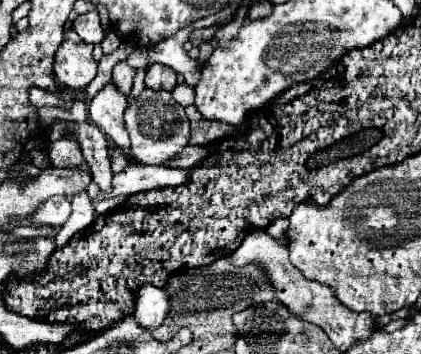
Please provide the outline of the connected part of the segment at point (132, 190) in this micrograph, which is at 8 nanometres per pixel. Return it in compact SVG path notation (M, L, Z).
M128 164L124 172L112 180L112 196L138 194L154 188L176 188L188 182L190 168L170 168L154 164Z

